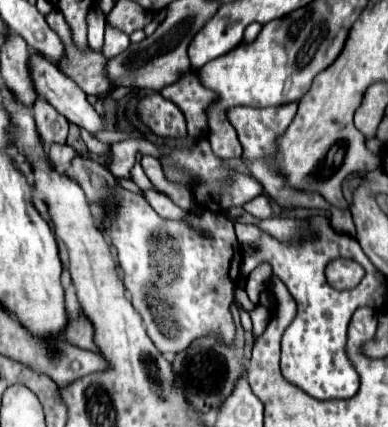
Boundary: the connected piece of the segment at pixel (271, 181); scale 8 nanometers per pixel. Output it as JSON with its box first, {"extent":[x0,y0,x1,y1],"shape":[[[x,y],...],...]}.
{"extent":[229,101,329,209],"shape":[[[297,101],[279,105],[279,107],[265,107],[265,109],[253,109],[253,107],[233,107],[229,109],[229,121],[237,129],[239,141],[243,145],[243,159],[249,169],[249,173],[265,187],[265,191],[271,191],[271,201],[275,201],[281,209],[327,209],[329,203],[323,201],[317,193],[303,193],[293,187],[289,187],[281,175],[277,175],[271,165],[269,157],[275,153],[275,139],[289,127],[297,113]]]}

